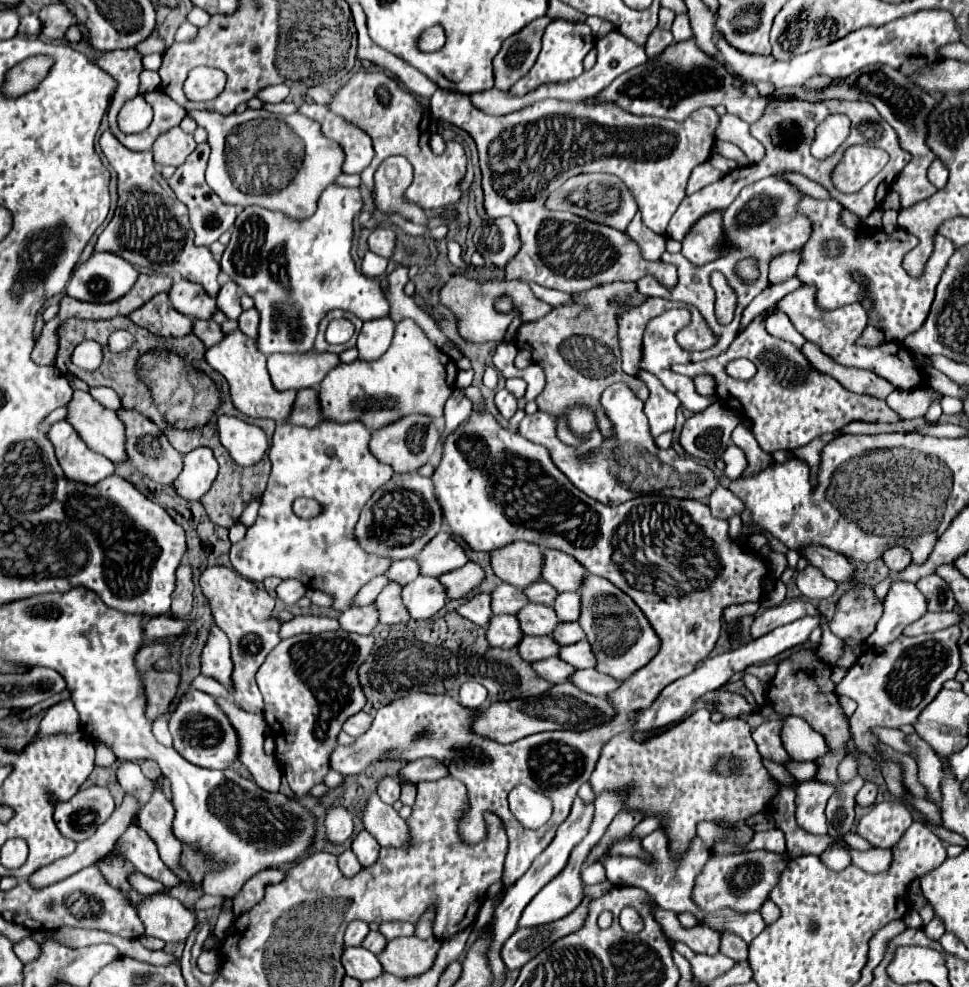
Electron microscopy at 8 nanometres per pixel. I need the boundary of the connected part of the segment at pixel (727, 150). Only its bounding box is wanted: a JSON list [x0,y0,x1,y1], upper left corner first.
[715,141,750,168]

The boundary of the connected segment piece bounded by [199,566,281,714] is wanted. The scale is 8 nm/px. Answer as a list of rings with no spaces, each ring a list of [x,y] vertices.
[[[223,566],[208,567],[199,578],[201,590],[205,598],[209,598],[209,606],[217,626],[227,634],[231,640],[231,660],[233,660],[233,674],[231,674],[231,688],[229,694],[233,702],[249,712],[249,714],[263,714],[263,698],[255,684],[255,672],[267,658],[267,654],[281,642],[279,638],[279,620],[273,616],[275,598],[259,584],[247,578],[241,578],[233,568]]]

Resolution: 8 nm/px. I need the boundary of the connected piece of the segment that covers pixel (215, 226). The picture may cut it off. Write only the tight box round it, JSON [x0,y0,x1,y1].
[169,144,237,246]

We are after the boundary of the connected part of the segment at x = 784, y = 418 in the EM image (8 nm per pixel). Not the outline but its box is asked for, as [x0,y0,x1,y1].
[671,316,899,454]

